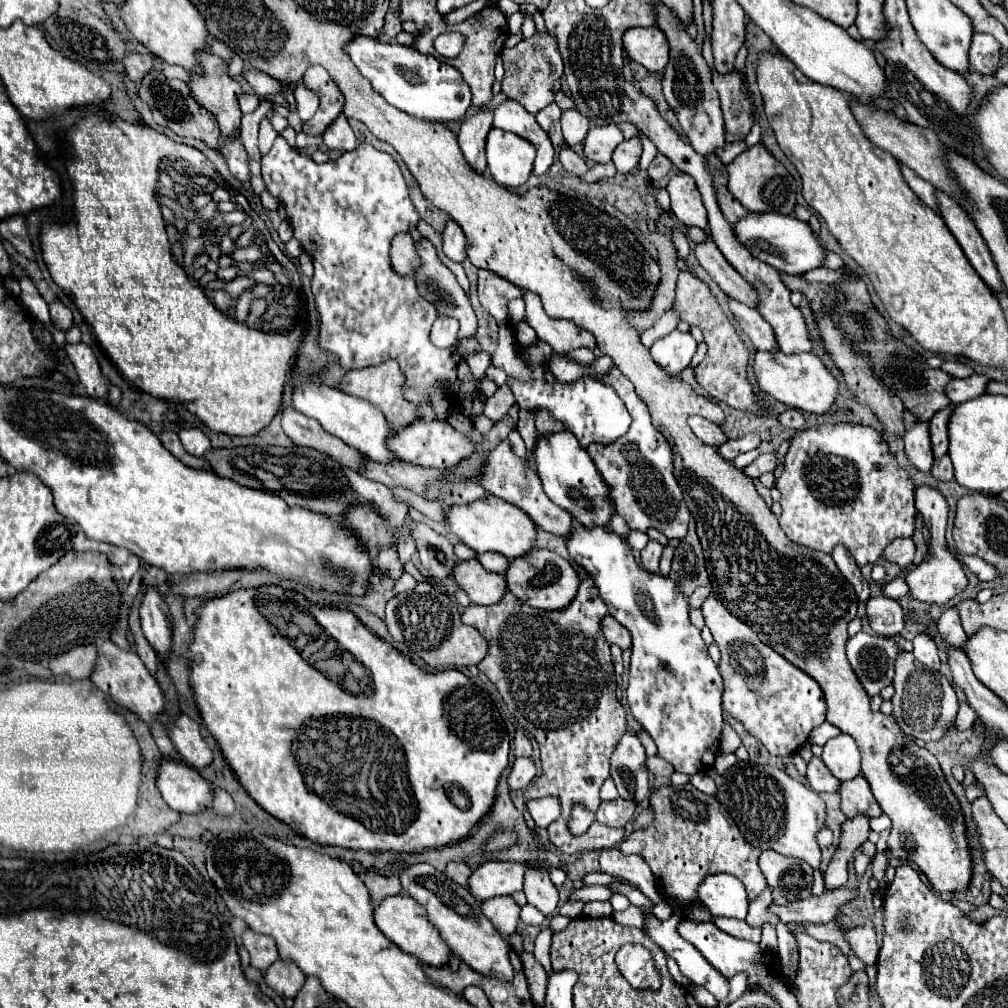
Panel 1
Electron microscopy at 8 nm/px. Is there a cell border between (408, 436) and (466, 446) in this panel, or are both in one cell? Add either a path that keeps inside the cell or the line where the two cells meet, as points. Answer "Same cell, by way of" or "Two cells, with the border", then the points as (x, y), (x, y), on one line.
Same cell, by way of (424, 450), (460, 442)

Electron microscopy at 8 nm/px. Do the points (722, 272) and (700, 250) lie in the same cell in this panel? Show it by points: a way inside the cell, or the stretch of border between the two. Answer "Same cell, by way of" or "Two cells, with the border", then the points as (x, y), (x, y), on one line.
Same cell, by way of (709, 263)

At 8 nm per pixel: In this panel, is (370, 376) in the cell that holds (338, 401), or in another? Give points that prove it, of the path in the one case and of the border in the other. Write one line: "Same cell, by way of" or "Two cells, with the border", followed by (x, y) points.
Two cells, with the border (339, 387), (347, 395), (366, 399), (373, 403), (374, 406), (380, 407), (382, 414), (387, 418), (391, 427), (396, 430)

